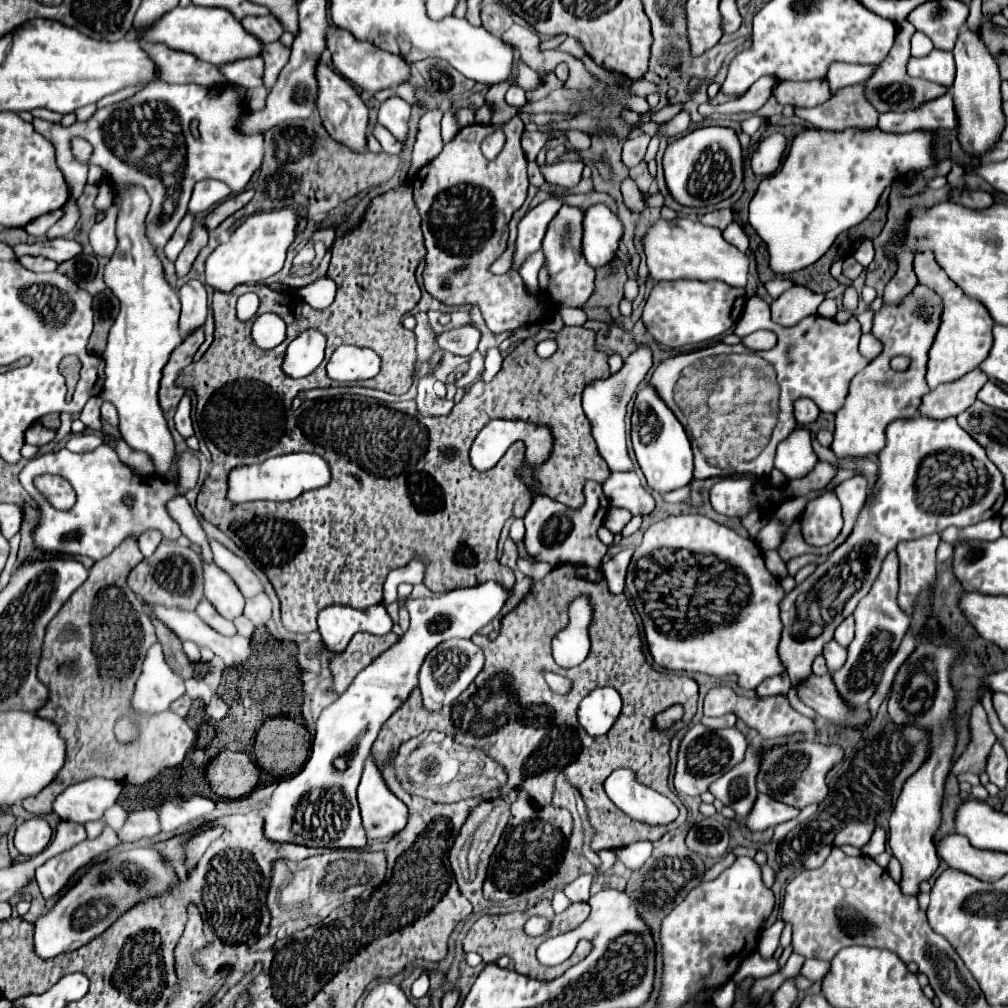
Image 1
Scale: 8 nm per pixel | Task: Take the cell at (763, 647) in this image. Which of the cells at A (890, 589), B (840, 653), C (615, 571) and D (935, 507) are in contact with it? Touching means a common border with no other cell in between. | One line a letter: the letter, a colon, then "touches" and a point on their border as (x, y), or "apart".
A: apart
B: apart
C: touches (626, 570)
D: touches (780, 634)

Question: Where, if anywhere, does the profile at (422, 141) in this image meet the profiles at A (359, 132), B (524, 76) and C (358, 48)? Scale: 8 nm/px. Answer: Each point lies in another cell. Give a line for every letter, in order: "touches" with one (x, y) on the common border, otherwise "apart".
A: apart
B: apart
C: apart

